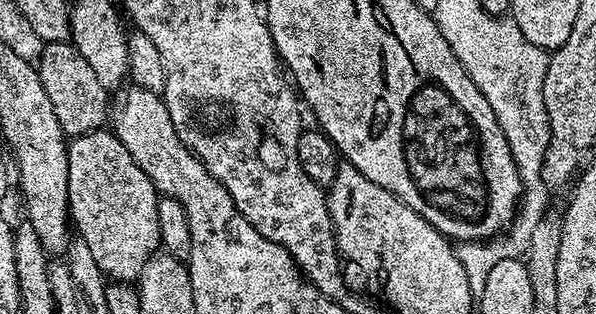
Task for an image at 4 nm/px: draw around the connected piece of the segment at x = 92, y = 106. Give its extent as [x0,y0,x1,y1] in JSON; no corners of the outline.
[36,43,108,137]

